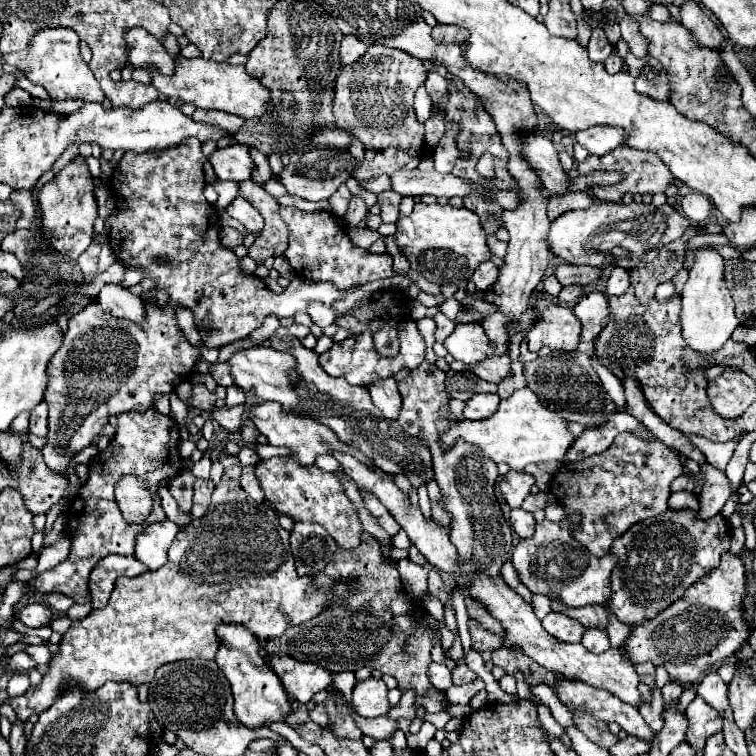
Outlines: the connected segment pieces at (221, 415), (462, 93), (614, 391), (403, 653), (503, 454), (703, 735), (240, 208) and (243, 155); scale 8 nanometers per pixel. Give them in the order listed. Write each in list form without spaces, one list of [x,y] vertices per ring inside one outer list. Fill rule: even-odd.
[[[238,404],[236,408],[218,408],[214,412],[214,418],[218,420],[220,426],[224,426],[228,432],[238,432],[240,426],[242,426],[242,414],[246,412],[246,406],[244,404]]]
[[[452,78],[448,82],[448,92],[450,92],[448,100],[444,102],[446,120],[448,122],[458,122],[462,126],[462,132],[456,138],[456,144],[458,144],[458,150],[460,150],[460,158],[456,160],[456,166],[454,166],[452,174],[456,174],[460,178],[468,178],[472,182],[478,182],[480,186],[484,186],[484,182],[490,182],[492,188],[516,190],[516,180],[512,180],[512,176],[508,172],[508,152],[504,152],[504,146],[500,144],[500,134],[496,132],[496,124],[494,124],[492,116],[480,106],[476,96],[458,78]],[[484,150],[490,150],[492,156],[494,156],[494,178],[484,178],[476,170],[476,164],[478,164],[480,156],[484,154]]]
[[[594,352],[590,354],[590,364],[596,370],[596,374],[598,374],[604,390],[610,394],[610,398],[616,402],[618,410],[622,412],[624,410],[624,388],[622,388],[622,382],[616,376],[612,376],[612,372],[608,372],[606,364],[600,364],[600,360],[596,358]]]
[[[364,532],[362,540],[356,548],[350,550],[336,550],[332,560],[326,564],[324,572],[318,574],[320,586],[330,586],[336,580],[344,580],[348,576],[356,576],[360,580],[360,588],[352,590],[348,598],[334,600],[330,608],[326,608],[318,618],[308,620],[300,626],[288,628],[280,638],[268,640],[264,644],[264,650],[270,652],[282,652],[302,662],[320,664],[322,668],[330,672],[344,672],[344,670],[360,670],[364,666],[372,670],[386,672],[396,678],[398,690],[416,690],[416,710],[418,718],[424,720],[428,714],[422,700],[428,694],[432,682],[428,680],[428,664],[432,662],[430,650],[434,646],[426,622],[422,620],[422,612],[418,610],[418,616],[394,616],[390,612],[390,602],[398,596],[400,580],[396,564],[390,566],[384,562],[378,542]]]
[[[522,388],[516,390],[510,398],[500,400],[498,410],[488,420],[456,420],[446,432],[440,434],[444,450],[450,450],[458,440],[478,446],[484,456],[496,464],[504,462],[510,466],[510,470],[524,470],[528,464],[564,460],[568,446],[574,442],[574,436],[568,432],[564,418],[542,406],[530,388]]]
[[[696,696],[688,708],[686,708],[686,716],[688,716],[688,734],[686,734],[686,742],[692,748],[704,748],[706,740],[722,730],[722,720],[720,714],[702,698]]]
[[[240,196],[234,198],[234,200],[228,204],[226,212],[228,212],[232,218],[240,220],[240,222],[246,226],[248,232],[260,234],[260,230],[264,228],[264,218],[262,218],[262,214],[260,214],[248,200],[244,200],[244,198],[240,198]]]
[[[232,144],[224,150],[216,150],[212,154],[210,162],[220,180],[244,182],[244,180],[250,180],[252,172],[254,172],[250,146],[246,146],[246,144]]]

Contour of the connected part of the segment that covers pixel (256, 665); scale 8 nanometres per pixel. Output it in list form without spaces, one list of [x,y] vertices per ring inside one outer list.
[[[232,624],[218,628],[216,634],[222,638],[216,662],[232,686],[234,712],[238,720],[248,728],[262,728],[266,726],[266,722],[286,722],[286,716],[292,710],[288,696],[278,676],[268,668],[266,660],[260,656],[260,644],[256,636],[252,636],[252,632],[248,632],[244,626]]]

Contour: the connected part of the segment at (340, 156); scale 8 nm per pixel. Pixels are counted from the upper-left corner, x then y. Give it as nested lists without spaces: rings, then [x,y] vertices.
[[[312,148],[308,150],[296,164],[288,162],[280,174],[280,182],[286,186],[286,190],[292,196],[300,196],[304,200],[326,200],[330,198],[340,184],[348,180],[356,164],[356,158],[346,150],[346,152],[336,152],[336,148]]]

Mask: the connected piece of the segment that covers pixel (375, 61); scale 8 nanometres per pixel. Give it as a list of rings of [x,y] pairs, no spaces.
[[[380,44],[370,46],[362,60],[344,66],[336,76],[336,124],[344,126],[344,120],[358,120],[352,132],[366,146],[364,160],[354,172],[358,182],[366,182],[378,174],[392,174],[402,168],[414,170],[420,164],[424,150],[424,124],[416,118],[414,94],[426,82],[426,76],[424,60],[408,56],[404,50]]]

